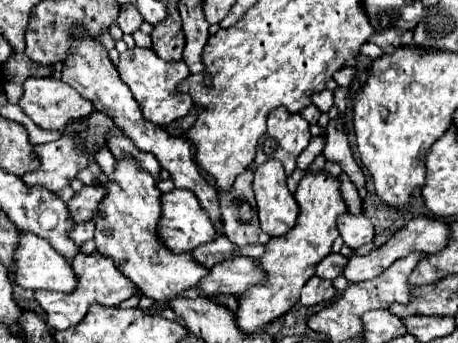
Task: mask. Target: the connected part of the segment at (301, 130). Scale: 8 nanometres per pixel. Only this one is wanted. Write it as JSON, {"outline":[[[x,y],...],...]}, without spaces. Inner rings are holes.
{"outline":[[[277,107],[269,113],[267,131],[257,141],[257,157],[253,165],[261,165],[269,159],[283,163],[285,173],[291,175],[299,153],[309,145],[309,123],[299,113],[289,113],[285,107]]]}

